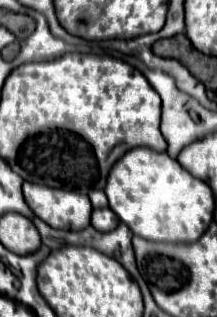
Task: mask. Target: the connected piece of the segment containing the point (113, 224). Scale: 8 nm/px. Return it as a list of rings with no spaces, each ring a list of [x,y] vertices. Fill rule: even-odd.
[[[99,208],[99,210],[93,210],[91,224],[93,224],[97,230],[101,230],[101,232],[111,232],[111,230],[117,228],[119,218],[113,214],[111,208]]]

